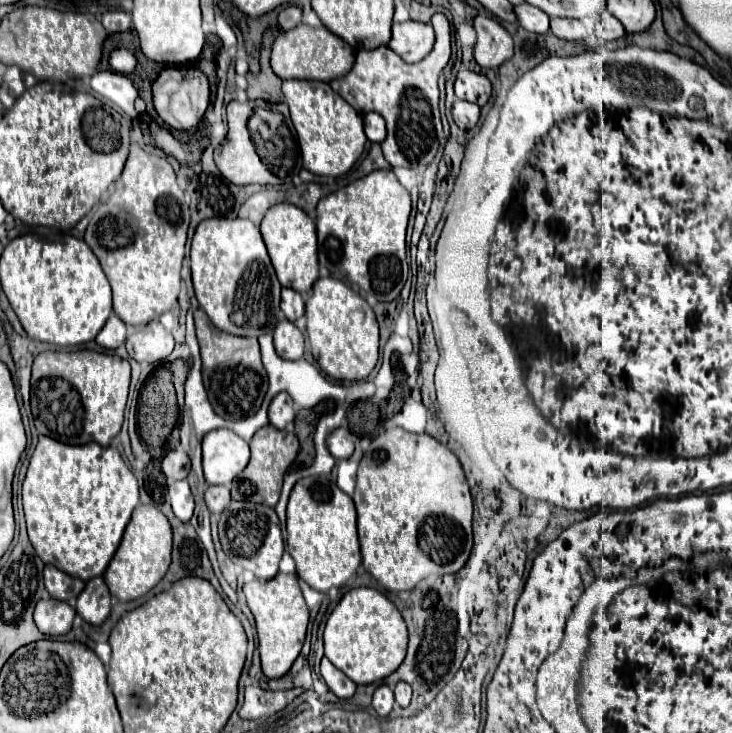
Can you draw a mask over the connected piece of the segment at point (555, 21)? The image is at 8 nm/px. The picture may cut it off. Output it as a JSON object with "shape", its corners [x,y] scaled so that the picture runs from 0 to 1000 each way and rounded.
{"shape":[[[755,23],[753,26],[753,45],[764,53],[775,56],[794,56],[799,50],[799,37],[788,26],[772,26],[772,23]]]}

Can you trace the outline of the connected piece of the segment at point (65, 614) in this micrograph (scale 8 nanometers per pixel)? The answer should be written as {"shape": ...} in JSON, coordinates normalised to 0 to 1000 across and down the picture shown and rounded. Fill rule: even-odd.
{"shape":[[[56,817],[45,834],[51,858],[59,866],[70,866],[70,869],[89,866],[97,858],[100,842],[102,842],[102,831],[81,817]]]}

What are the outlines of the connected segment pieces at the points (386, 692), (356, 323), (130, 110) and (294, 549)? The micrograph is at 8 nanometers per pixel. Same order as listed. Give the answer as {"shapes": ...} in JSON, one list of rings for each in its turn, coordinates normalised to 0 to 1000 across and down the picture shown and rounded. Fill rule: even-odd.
{"shapes":[[[[518,935],[515,940],[512,940],[512,945],[510,945],[510,965],[512,965],[512,970],[520,975],[520,978],[529,978],[531,973],[534,973],[534,967],[537,967],[537,959],[540,959],[540,954],[537,954],[537,943],[534,943],[534,937],[531,935]]],[[[439,378],[430,383],[425,405],[417,413],[417,432],[425,482],[449,514],[490,520],[510,506],[518,490],[518,446],[510,422],[490,400],[455,378]]],[[[154,97],[130,100],[124,105],[124,121],[130,127],[141,130],[143,135],[154,138],[176,160],[187,157],[184,143],[182,143],[184,132],[187,132],[187,121],[182,119],[182,113],[171,102],[163,102],[163,100],[154,100]]],[[[417,651],[403,659],[392,686],[392,749],[406,771],[406,784],[428,804],[447,809],[452,801],[466,801],[490,774],[493,754],[488,738],[488,705],[482,681],[471,675],[449,651]]]]}

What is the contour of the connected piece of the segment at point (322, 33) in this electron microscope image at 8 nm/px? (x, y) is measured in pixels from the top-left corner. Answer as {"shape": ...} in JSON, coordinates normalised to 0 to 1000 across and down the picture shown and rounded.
{"shape":[[[406,34],[389,45],[384,45],[373,56],[370,70],[370,91],[384,108],[430,108],[430,111],[452,111],[458,105],[469,105],[485,86],[485,67],[452,45],[447,37],[425,37]]]}

